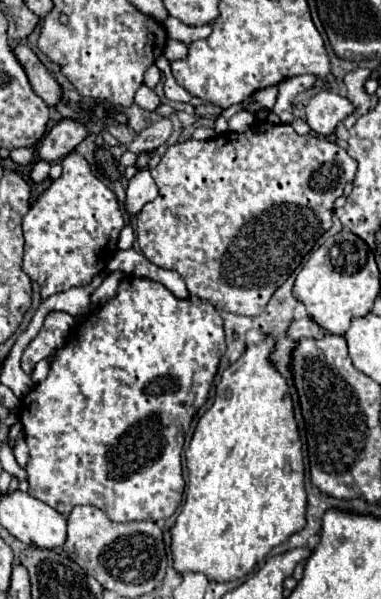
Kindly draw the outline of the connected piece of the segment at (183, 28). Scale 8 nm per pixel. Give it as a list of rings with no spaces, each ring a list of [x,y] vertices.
[[[172,16],[166,18],[164,26],[166,26],[168,36],[172,40],[178,40],[178,42],[184,42],[184,44],[192,44],[196,40],[208,38],[210,32],[212,32],[212,28],[208,24],[204,24],[204,26],[188,26],[188,24],[182,24],[178,18],[172,18]]]

